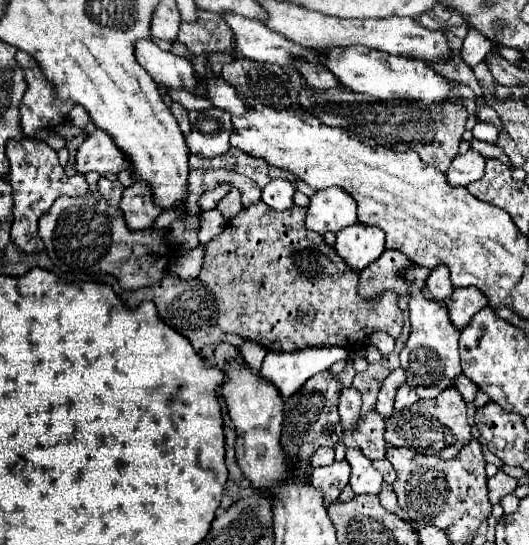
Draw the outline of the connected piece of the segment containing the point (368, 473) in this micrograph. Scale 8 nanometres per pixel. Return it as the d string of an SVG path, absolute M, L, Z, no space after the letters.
M347 450L347 462L353 468L349 484L355 490L355 494L379 494L383 478L379 476L379 472L375 472L371 462L355 450Z

